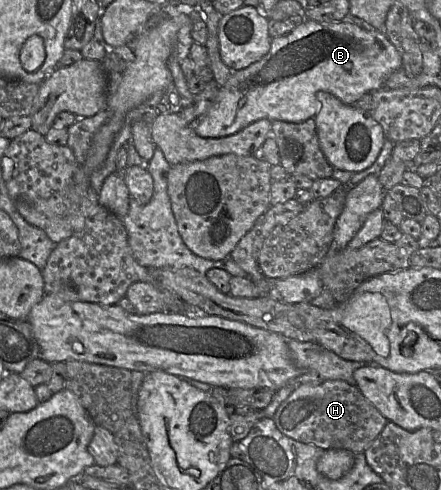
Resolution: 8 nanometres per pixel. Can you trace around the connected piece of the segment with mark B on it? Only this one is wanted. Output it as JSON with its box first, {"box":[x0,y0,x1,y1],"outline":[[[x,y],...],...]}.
{"box":[194,20,402,138],"outline":[[[305,20],[289,34],[272,38],[269,52],[259,61],[232,71],[226,83],[219,87],[214,104],[194,130],[204,138],[219,138],[235,134],[260,119],[303,122],[314,118],[318,112],[317,92],[330,93],[342,103],[354,105],[365,93],[382,88],[387,77],[401,67],[402,58],[384,33],[365,30],[351,21],[320,23]]]}

